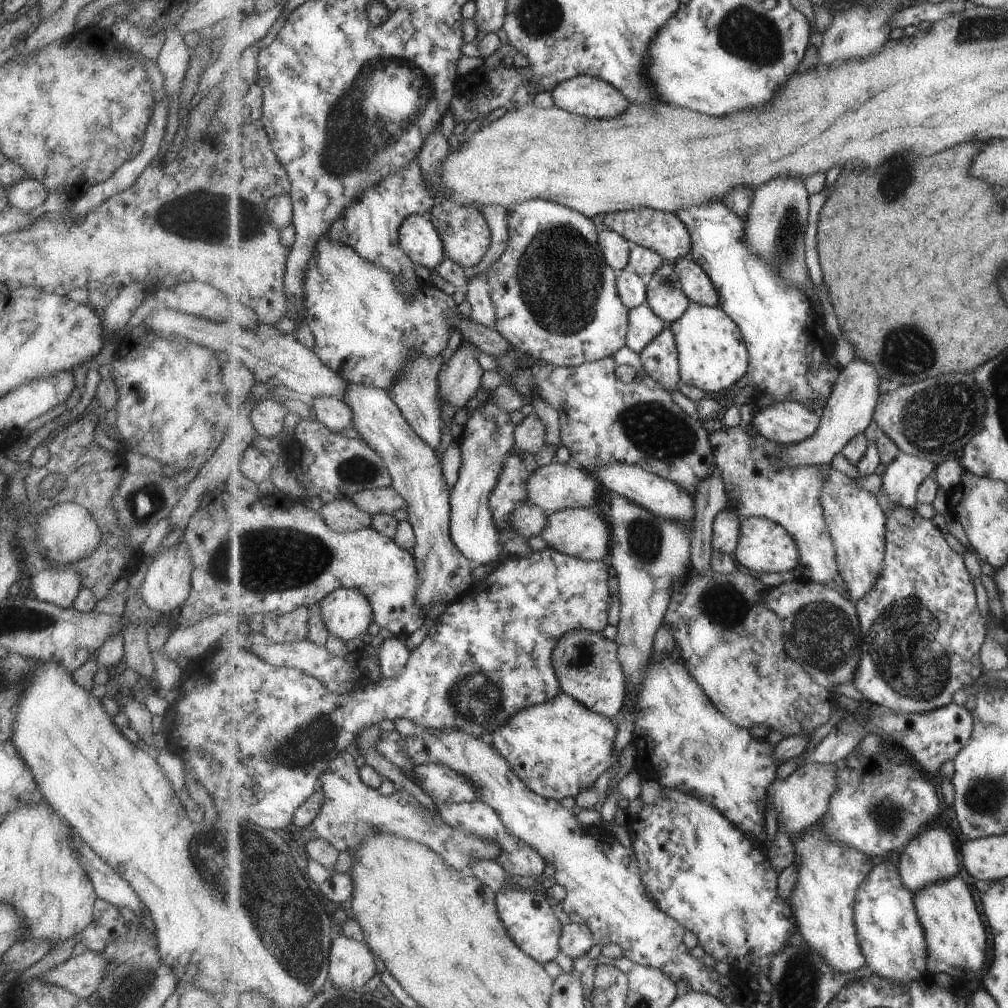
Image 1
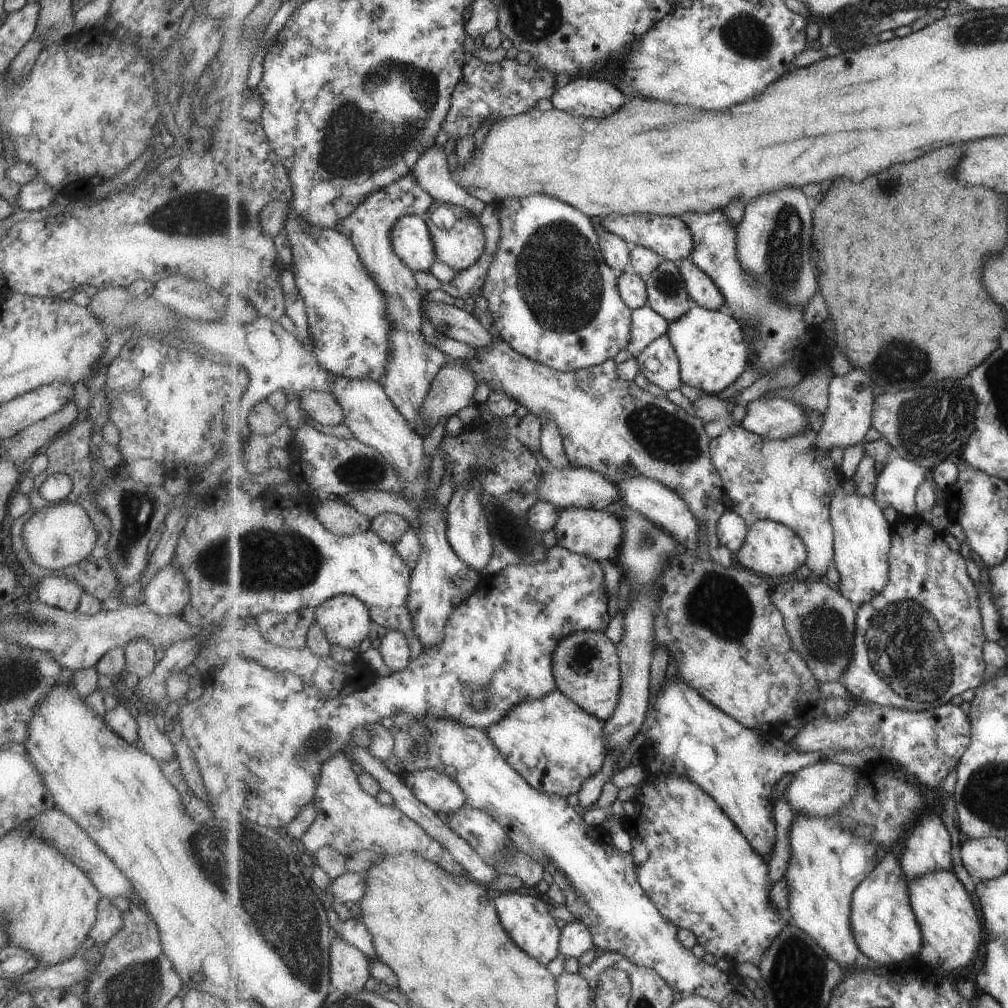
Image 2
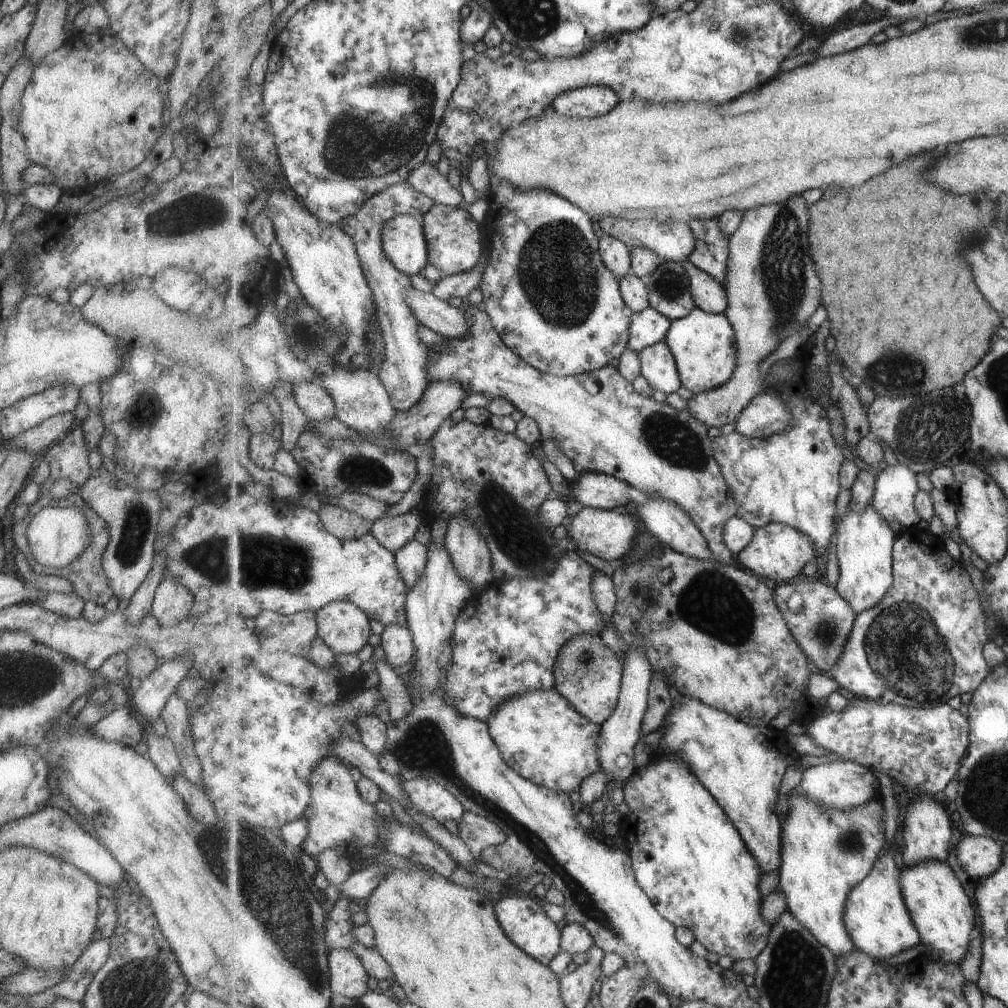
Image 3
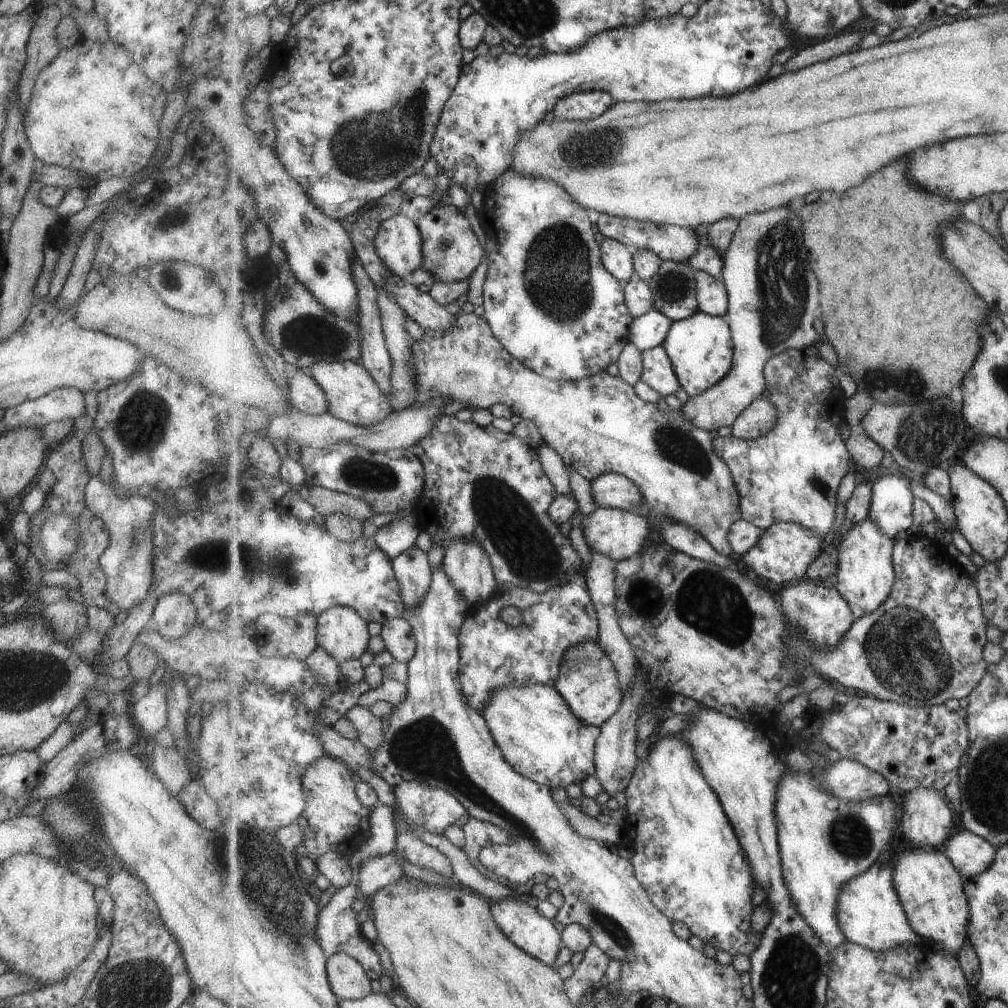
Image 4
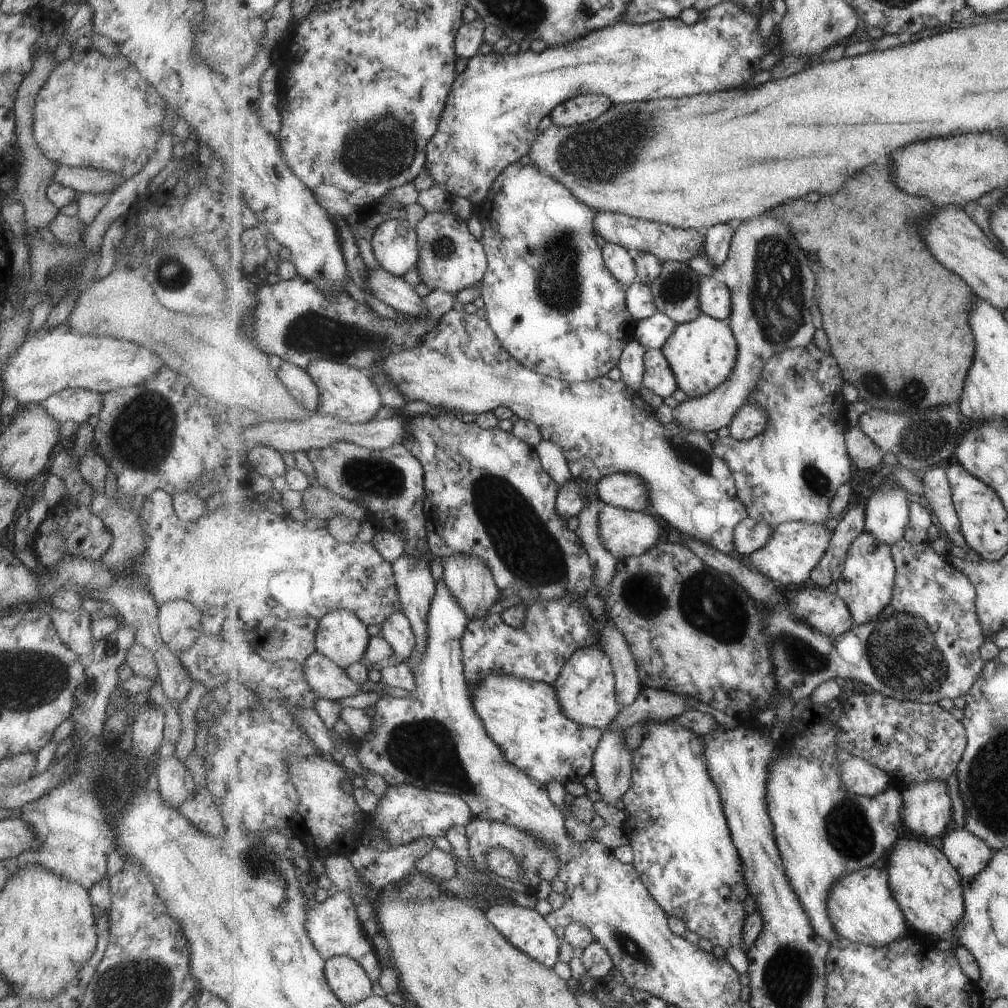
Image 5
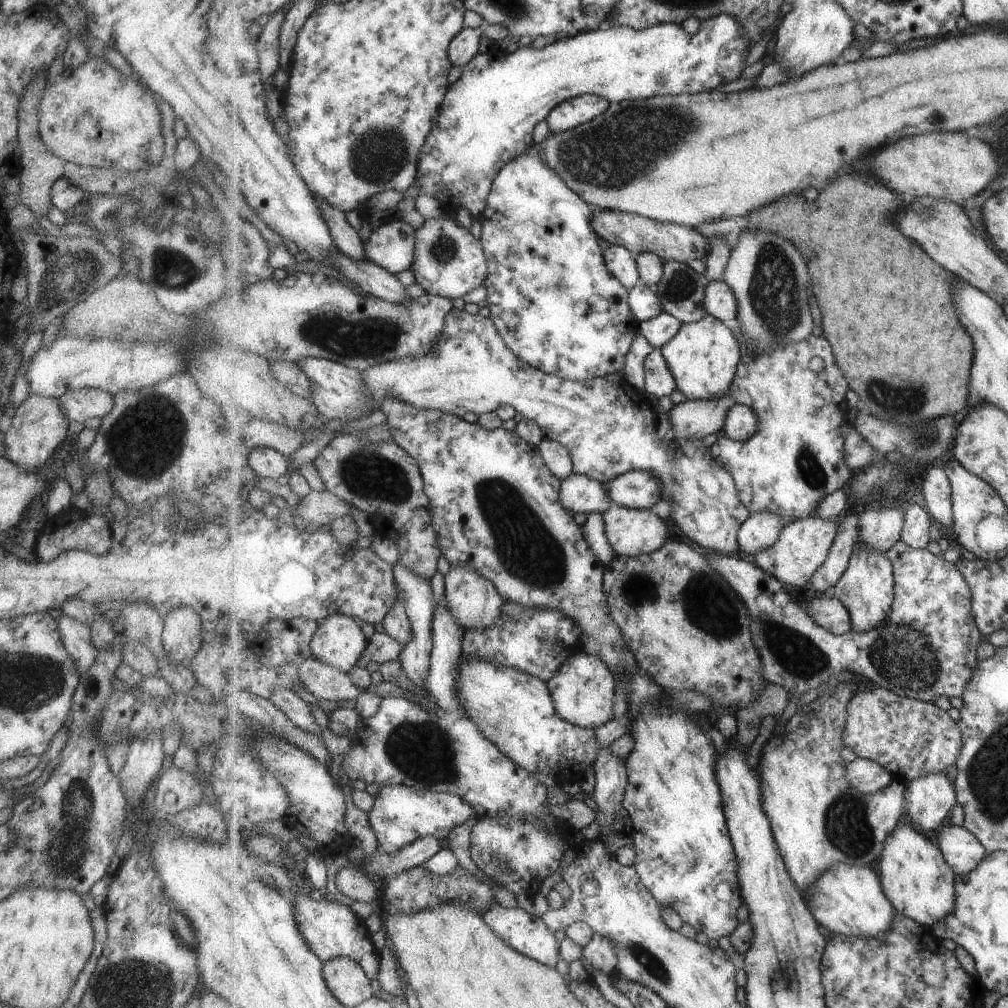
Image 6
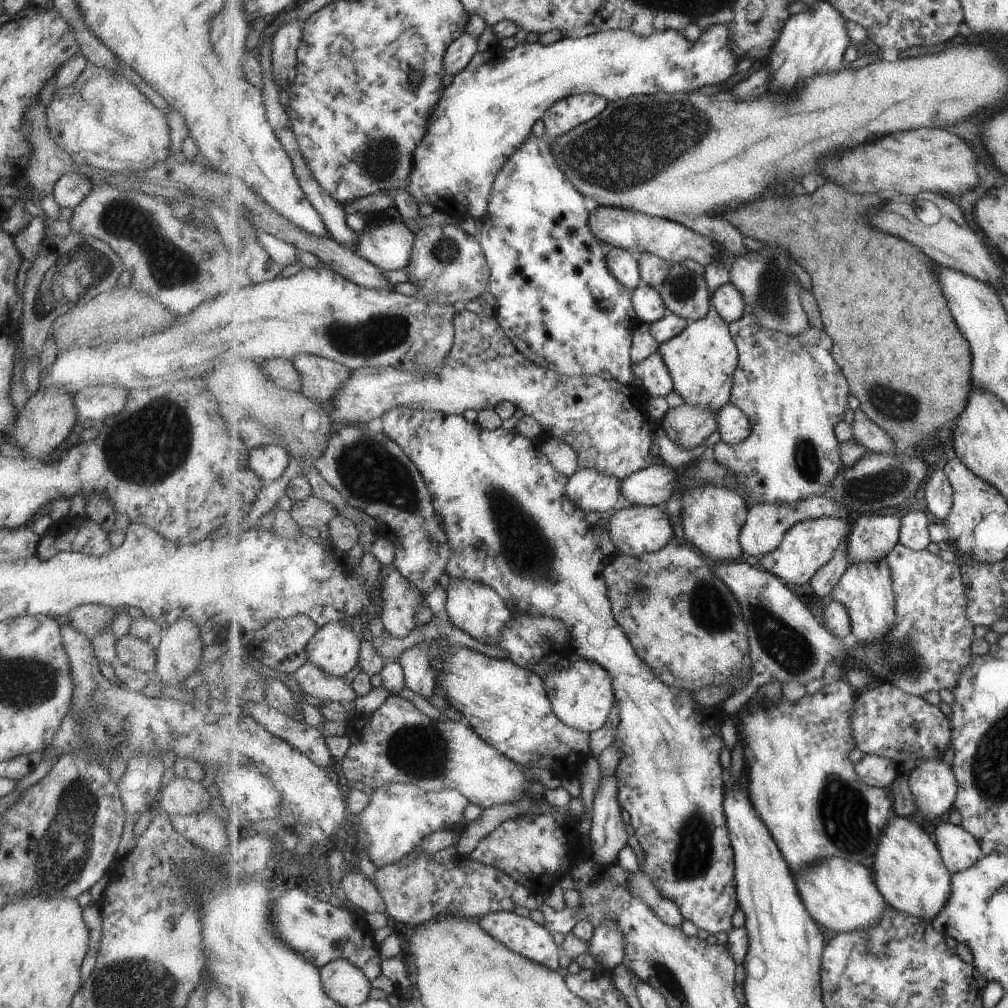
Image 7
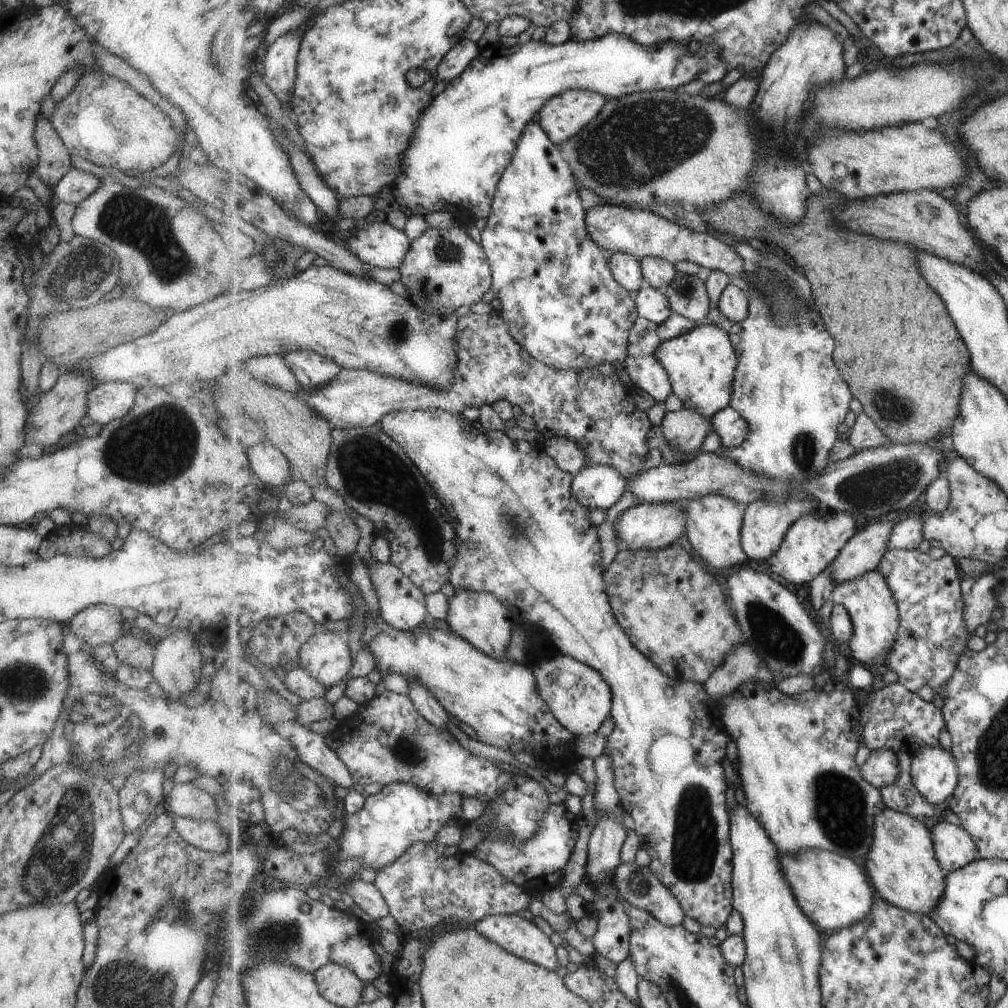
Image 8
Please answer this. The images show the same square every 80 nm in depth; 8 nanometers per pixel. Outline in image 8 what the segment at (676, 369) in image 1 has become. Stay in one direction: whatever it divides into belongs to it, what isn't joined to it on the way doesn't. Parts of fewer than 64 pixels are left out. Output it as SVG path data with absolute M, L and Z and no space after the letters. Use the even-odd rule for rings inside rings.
M655 355L628 356L625 368L632 378L633 385L647 392L655 402L665 402L671 392L674 392L668 370Z

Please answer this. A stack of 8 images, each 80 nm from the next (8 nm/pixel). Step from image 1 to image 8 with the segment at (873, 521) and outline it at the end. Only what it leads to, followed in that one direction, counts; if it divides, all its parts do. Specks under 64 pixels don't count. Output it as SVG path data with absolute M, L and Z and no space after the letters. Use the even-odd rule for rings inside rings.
M877 568L858 579L837 585L832 592L832 602L845 606L854 624L854 635L849 642L852 656L869 668L886 662L898 639L900 629L900 610L898 602L889 588L888 580Z

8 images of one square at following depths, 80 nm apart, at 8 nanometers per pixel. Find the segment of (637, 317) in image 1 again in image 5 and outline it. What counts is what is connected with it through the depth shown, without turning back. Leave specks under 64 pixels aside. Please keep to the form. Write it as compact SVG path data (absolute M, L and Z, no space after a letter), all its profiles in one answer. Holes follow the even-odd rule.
M658 311L657 314L638 320L635 340L639 340L647 350L663 349L677 324L667 314Z

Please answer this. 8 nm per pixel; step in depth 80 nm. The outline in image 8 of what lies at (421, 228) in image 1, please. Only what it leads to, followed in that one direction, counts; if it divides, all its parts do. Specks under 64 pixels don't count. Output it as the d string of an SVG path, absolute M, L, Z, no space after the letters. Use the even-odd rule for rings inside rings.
M386 220L369 224L360 221L351 230L347 246L370 267L393 270L403 264L412 243L404 230L393 228Z

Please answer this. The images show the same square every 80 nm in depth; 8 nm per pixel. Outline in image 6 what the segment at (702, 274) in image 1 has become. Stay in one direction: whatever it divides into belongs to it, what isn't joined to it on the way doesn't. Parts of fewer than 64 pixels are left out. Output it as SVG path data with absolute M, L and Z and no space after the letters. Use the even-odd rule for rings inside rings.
M724 280L710 281L706 288L704 305L709 315L721 320L736 319L740 311L735 291Z

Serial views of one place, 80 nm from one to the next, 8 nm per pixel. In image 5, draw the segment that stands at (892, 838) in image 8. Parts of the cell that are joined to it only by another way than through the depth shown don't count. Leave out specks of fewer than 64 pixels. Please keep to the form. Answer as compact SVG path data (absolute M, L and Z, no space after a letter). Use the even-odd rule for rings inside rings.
M899 838L891 852L887 868L891 890L910 927L921 934L947 940L957 946L953 930L965 916L965 883L948 856L929 841Z

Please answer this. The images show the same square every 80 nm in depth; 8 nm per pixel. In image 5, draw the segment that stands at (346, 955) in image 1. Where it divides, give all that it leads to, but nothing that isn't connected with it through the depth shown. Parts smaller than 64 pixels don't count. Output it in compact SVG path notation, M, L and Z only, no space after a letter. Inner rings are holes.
M333 956L326 961L326 976L333 993L346 1007L365 1001L373 995L372 979L355 958Z

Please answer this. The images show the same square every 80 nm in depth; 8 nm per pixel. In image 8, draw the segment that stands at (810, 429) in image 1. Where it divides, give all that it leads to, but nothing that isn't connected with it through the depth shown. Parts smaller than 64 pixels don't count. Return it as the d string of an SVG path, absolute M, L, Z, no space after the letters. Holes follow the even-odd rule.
M731 405L719 410L711 418L714 432L720 439L719 449L734 449L745 442L750 433L746 418Z

